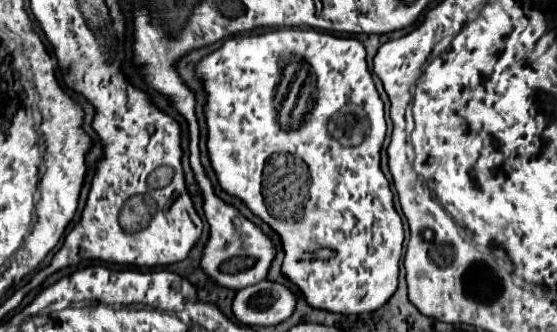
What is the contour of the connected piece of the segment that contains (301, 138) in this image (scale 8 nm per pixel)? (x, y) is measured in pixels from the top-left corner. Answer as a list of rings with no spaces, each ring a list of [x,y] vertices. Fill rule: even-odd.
[[[312,28],[271,29],[261,35],[230,37],[220,49],[216,49],[212,55],[204,57],[198,63],[196,73],[204,81],[204,89],[208,93],[208,103],[206,103],[208,151],[216,177],[224,191],[228,191],[234,197],[240,197],[258,217],[262,217],[282,237],[282,247],[286,253],[282,263],[284,275],[300,289],[308,305],[316,309],[326,309],[344,315],[350,313],[360,315],[380,309],[398,287],[398,271],[404,249],[404,223],[394,209],[394,193],[390,189],[390,183],[380,171],[380,151],[386,135],[384,105],[374,87],[372,75],[368,73],[364,45],[356,41],[355,37],[338,37],[333,33]]]

